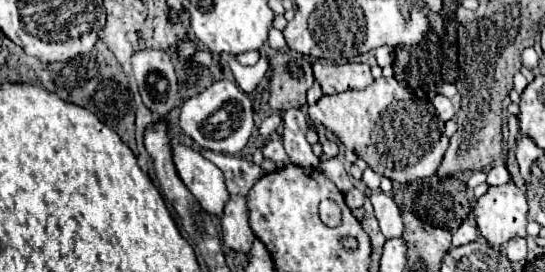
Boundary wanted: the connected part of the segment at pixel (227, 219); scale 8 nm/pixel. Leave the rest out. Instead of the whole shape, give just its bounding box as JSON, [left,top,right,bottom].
[221,195,255,253]

